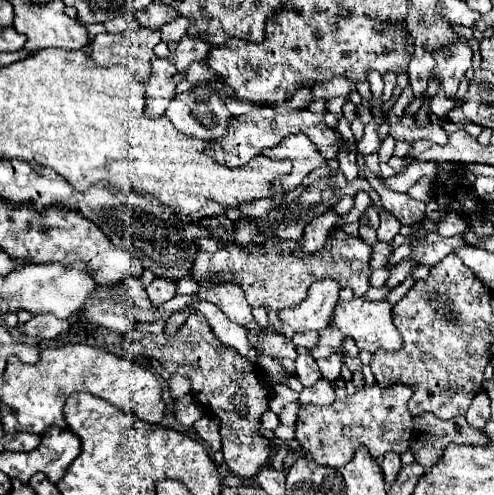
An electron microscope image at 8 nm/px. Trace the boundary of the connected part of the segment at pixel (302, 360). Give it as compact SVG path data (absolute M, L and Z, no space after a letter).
M301 354L295 360L295 376L299 378L299 382L303 386L311 386L311 384L315 384L321 378L321 372L317 368L317 362L311 356Z

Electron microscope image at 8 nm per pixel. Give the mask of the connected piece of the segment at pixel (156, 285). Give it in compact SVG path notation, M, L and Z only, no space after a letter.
M155 278L147 286L147 296L149 296L149 300L151 300L153 306L161 306L163 302L167 302L167 300L171 300L175 296L175 284Z

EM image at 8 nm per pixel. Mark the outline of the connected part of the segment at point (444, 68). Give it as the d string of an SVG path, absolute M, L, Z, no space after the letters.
M455 44L443 52L435 52L433 56L437 60L433 74L439 76L441 90L447 94L455 94L461 78L471 66L471 48L467 44Z

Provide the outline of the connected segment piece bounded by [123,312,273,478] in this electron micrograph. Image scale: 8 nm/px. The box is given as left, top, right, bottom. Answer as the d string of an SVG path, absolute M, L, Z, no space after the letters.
M195 312L187 318L185 330L181 334L165 336L165 334L141 334L131 330L123 336L123 346L127 352L143 358L155 358L161 362L165 370L171 374L181 374L191 380L191 390L195 400L215 414L221 422L221 438L223 438L223 458L233 474L241 478L251 478L257 474L273 454L269 440L259 440L259 418L267 410L269 390L263 386L259 376L255 374L253 364L249 364L235 348L227 348L213 334L209 324L205 324L205 316Z

